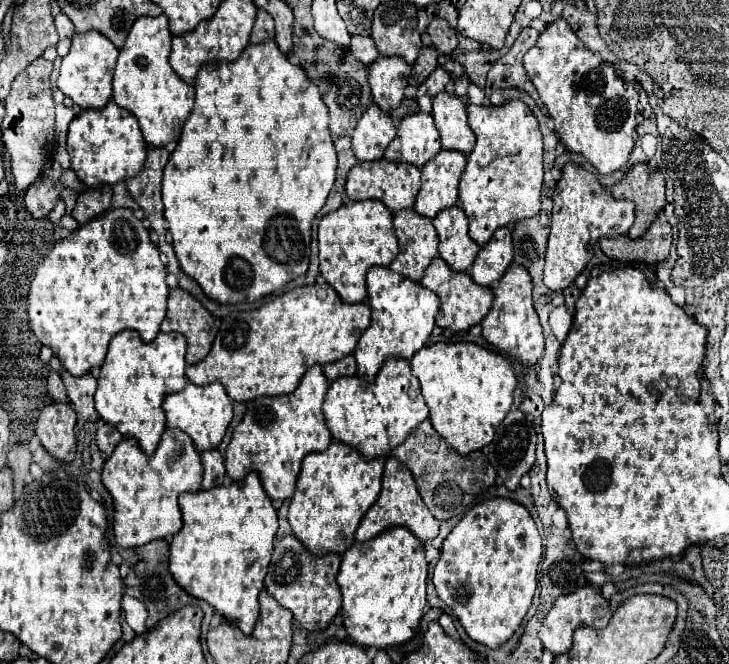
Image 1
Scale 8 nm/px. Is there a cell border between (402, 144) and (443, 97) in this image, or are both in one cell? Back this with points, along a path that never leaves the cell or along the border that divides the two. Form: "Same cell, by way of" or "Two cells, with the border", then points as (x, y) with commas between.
Two cells, with the border (431, 113), (434, 119), (434, 124), (438, 129), (443, 149)

